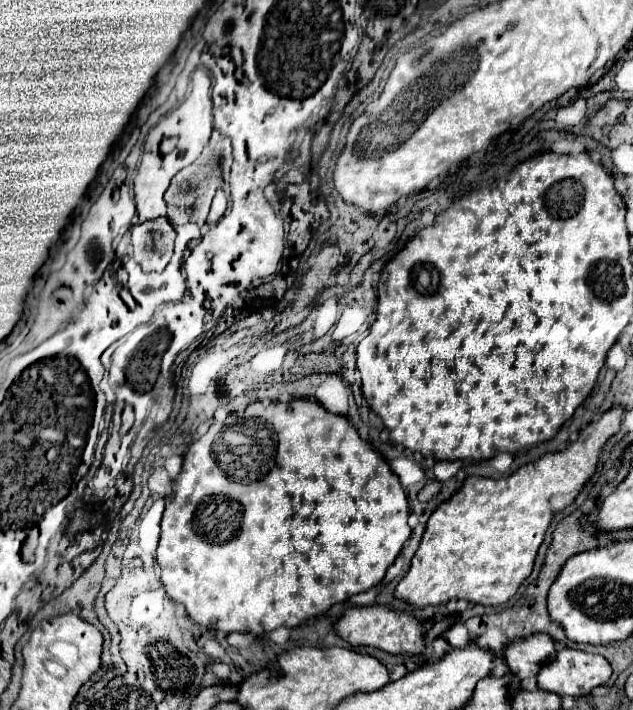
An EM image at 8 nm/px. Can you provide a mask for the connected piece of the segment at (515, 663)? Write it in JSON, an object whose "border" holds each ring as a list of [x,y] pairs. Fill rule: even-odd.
{"border":[[[537,634],[525,640],[511,642],[505,648],[505,660],[511,672],[521,680],[537,676],[541,666],[545,666],[555,654],[557,654],[555,640],[545,634]]]}

